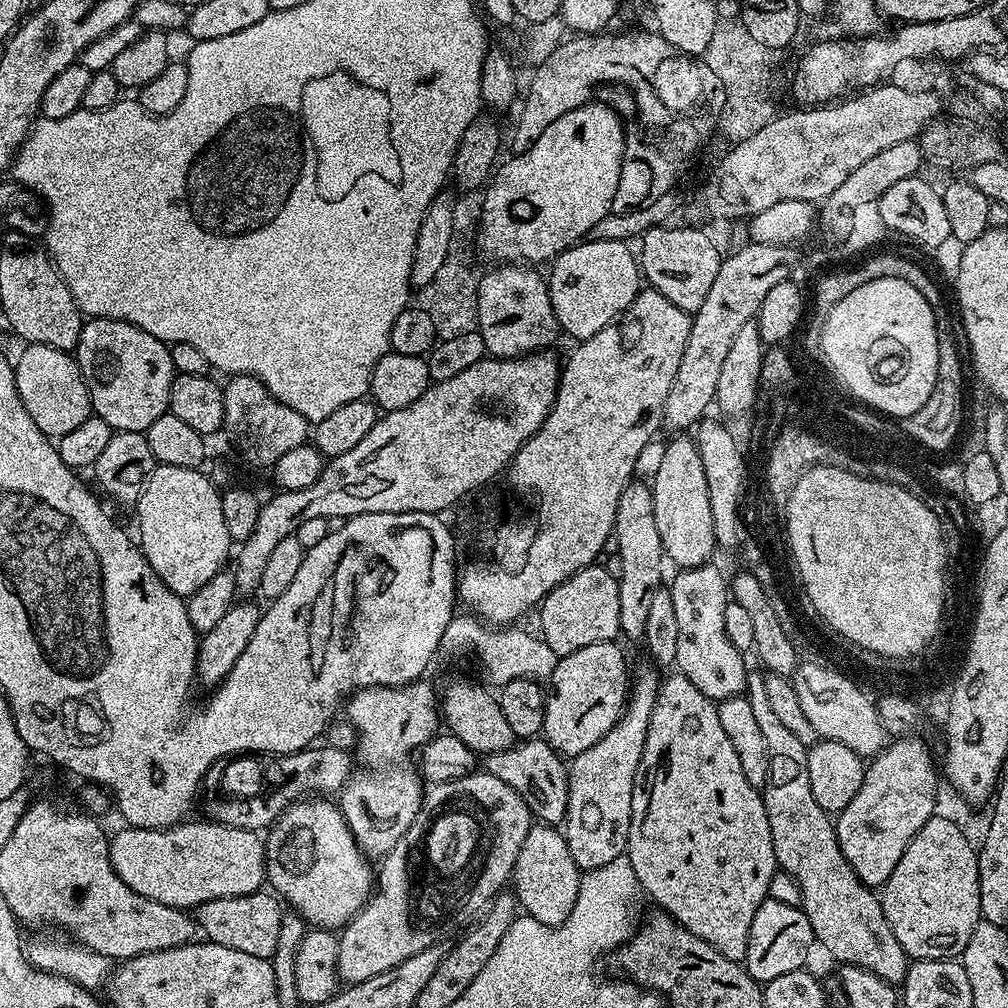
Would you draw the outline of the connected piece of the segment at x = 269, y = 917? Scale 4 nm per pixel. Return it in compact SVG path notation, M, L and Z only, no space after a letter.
M271 891L251 892L248 896L218 898L195 909L196 927L209 941L218 946L230 946L230 950L242 950L253 958L271 960L278 946L278 926L282 926L282 904Z

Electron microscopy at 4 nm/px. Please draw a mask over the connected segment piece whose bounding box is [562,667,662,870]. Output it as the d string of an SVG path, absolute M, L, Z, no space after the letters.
M640 668L637 672L635 669L620 720L607 734L598 738L590 750L582 750L582 754L571 757L567 765L569 802L562 831L574 862L582 870L606 866L625 855L628 847L636 773L640 771L646 730L658 702L662 679L661 673L656 673L657 669L652 668Z

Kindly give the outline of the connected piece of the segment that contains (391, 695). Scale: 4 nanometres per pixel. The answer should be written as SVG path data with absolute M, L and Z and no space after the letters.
M413 680L401 688L361 688L346 704L346 719L356 728L358 737L354 756L364 763L364 769L357 771L343 787L338 807L356 845L369 858L388 855L402 834L410 830L424 801L426 788L420 785L421 773L408 759L413 759L414 753L437 735L436 727L442 724L437 689L435 692L426 681Z

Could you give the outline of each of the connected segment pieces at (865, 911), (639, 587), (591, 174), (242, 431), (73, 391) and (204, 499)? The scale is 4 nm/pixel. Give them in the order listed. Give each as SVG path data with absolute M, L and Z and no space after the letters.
M756 670L748 673L746 695L750 706L754 709L758 726L762 729L770 757L768 780L763 786L762 795L766 806L766 818L770 822L770 838L774 842L776 862L783 871L785 868L796 879L796 884L800 887L799 903L804 909L806 918L810 918L815 943L819 947L821 944L840 964L862 966L893 986L903 985L910 957L906 954L906 950L902 950L898 938L894 938L894 930L890 930L890 922L886 922L886 914L880 905L879 895L856 877L850 862L842 854L840 843L836 841L833 817L824 812L822 806L818 806L818 802L814 802L814 790L810 790L808 748L802 742L798 742L798 738L794 738L794 733L774 714L766 695L764 676L756 673Z
M629 482L622 490L622 498L618 498L618 514L614 529L614 545L620 551L620 630L623 639L643 641L646 630L646 617L650 611L654 594L665 583L664 564L666 557L662 538L658 535L658 526L654 523L654 498L651 487L647 483Z
M587 102L578 105L576 109L562 114L560 118L555 119L543 131L542 136L538 138L525 153L513 155L510 160L504 164L501 163L495 169L494 175L489 179L486 187L483 189L484 205L480 208L480 248L488 256L493 256L496 262L527 262L532 266L540 266L540 263L551 262L556 259L560 253L571 248L574 244L579 244L589 235L591 228L606 215L612 212L612 203L614 202L614 193L620 188L620 175L624 165L624 133L625 121L621 119L608 104L601 102Z
M234 376L223 385L224 426L223 431L235 443L243 460L256 468L270 468L289 450L302 446L310 436L310 421L302 418L298 410L290 410L264 383L253 376Z
M30 344L21 349L20 357L14 360L16 385L26 414L34 418L34 426L50 438L65 436L82 426L92 412L92 403L88 401L88 387L84 385L84 376L75 359L69 353L41 344Z
M157 464L155 472L148 475L147 482L141 488L140 502L134 508L136 520L140 523L140 551L150 562L154 574L158 574L158 578L162 578L162 582L166 582L166 586L170 586L174 594L185 598L202 590L202 586L206 586L206 582L210 582L214 574L225 571L227 564L224 563L227 560L229 563L230 560L226 522L220 519L222 492L214 486L211 479L204 480L204 474L200 470L181 470L178 466Z

